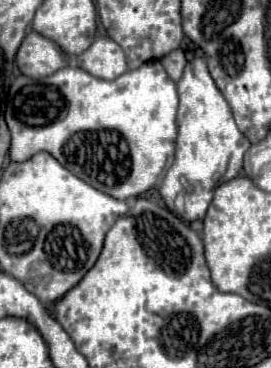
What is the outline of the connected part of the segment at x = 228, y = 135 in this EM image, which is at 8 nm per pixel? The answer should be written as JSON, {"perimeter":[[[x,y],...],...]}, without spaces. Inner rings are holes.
{"perimeter":[[[195,56],[187,62],[181,80],[177,82],[179,114],[177,114],[177,152],[165,174],[159,194],[167,208],[185,222],[203,220],[213,200],[213,192],[223,182],[235,178],[243,168],[243,156],[249,150],[249,140],[235,126],[229,104],[209,76],[203,58]]]}

